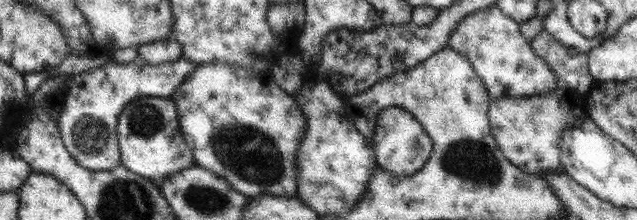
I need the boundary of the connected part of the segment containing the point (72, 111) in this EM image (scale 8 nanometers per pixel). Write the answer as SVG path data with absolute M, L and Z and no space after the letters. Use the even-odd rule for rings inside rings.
M139 56L127 65L109 59L100 68L70 75L65 99L58 117L60 134L67 151L79 165L90 170L112 170L121 165L117 124L121 111L136 97L172 99L185 78L195 71L193 61L178 60L157 65L148 64Z

